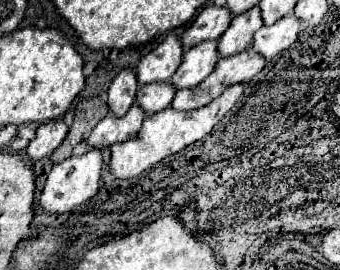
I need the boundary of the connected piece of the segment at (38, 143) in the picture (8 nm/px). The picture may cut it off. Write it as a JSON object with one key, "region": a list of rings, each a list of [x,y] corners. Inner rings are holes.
{"region":[[[53,120],[53,122],[41,124],[37,128],[35,138],[29,142],[29,146],[25,150],[27,156],[31,160],[41,160],[41,158],[49,156],[63,142],[65,134],[67,134],[67,126],[61,120]]]}

